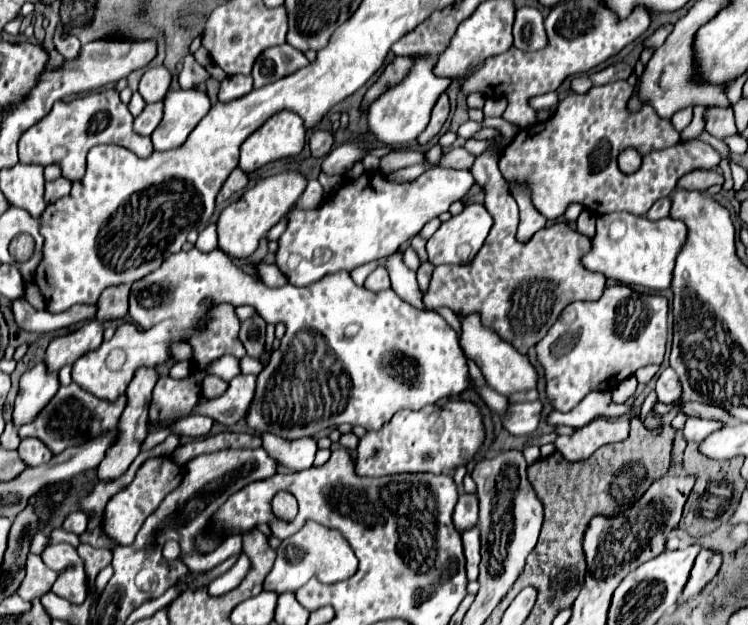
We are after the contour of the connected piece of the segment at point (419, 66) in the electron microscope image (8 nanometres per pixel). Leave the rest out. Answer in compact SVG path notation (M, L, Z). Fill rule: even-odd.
M419 55L413 59L411 71L393 87L387 87L385 93L381 93L375 103L369 107L369 131L383 141L385 145L391 143L407 143L417 139L417 135L427 127L431 109L439 95L449 87L451 79L441 79L433 73L435 59L429 55Z

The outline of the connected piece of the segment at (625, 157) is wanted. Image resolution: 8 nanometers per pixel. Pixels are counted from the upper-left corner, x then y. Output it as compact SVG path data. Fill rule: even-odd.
M625 149L625 151L621 151L617 161L619 169L623 173L635 173L641 165L641 155L637 153L637 149Z

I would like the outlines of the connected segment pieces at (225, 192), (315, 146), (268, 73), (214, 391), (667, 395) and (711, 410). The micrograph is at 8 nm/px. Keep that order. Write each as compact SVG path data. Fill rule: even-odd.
M235 167L235 169L231 171L231 175L227 177L227 181L223 183L223 187L221 187L219 195L217 195L217 203L219 203L219 205L225 203L225 201L231 199L235 193L243 191L245 185L247 185L247 173L243 173L239 167Z
M316 130L309 140L311 154L314 157L323 157L331 151L334 143L333 136L325 130Z
M291 45L271 47L265 53L261 53L253 65L255 87L259 89L265 83L267 85L275 83L275 81L279 81L279 79L283 79L283 77L287 77L307 65L309 65L307 57L301 51L293 49Z
M209 375L205 377L203 381L203 397L205 399L213 399L213 397L219 397L221 393L227 391L227 381L215 377L215 375Z
M667 367L661 375L659 375L659 381L657 381L657 395L659 395L659 401L661 403L673 403L681 397L681 385L679 385L679 377L677 373Z
M683 403L683 413L689 417L701 417L701 419L717 419L727 423L729 415L727 411L715 407L715 405L703 405L703 403Z

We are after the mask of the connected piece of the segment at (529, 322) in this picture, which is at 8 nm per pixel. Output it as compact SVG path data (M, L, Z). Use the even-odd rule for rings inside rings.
M497 135L493 139L493 145L487 147L481 155L477 155L475 163L471 167L475 183L485 193L485 203L483 205L487 207L487 211L493 215L493 221L495 221L493 227L491 227L491 233L489 233L485 245L483 245L483 249L473 259L473 263L435 267L433 279L431 279L429 289L425 293L425 305L427 305L427 309L449 307L451 311L461 313L461 315L479 313L483 325L493 327L497 331L497 335L503 337L507 343L511 343L519 353L527 353L529 347L537 345L539 339L543 339L547 335L551 325L557 321L557 317L561 315L561 311L569 303L599 299L603 295L603 289L605 289L605 277L599 275L599 273L591 273L591 271L581 267L581 257L583 257L583 253L587 253L587 249L591 249L591 239L577 233L575 229L571 229L565 221L557 221L557 223L541 229L541 233L537 233L525 245L521 245L515 239L517 203L515 203L513 195L509 193L507 183L501 177L499 167L497 167L497 155L499 155L501 149L503 149L503 143L501 143L501 137Z

